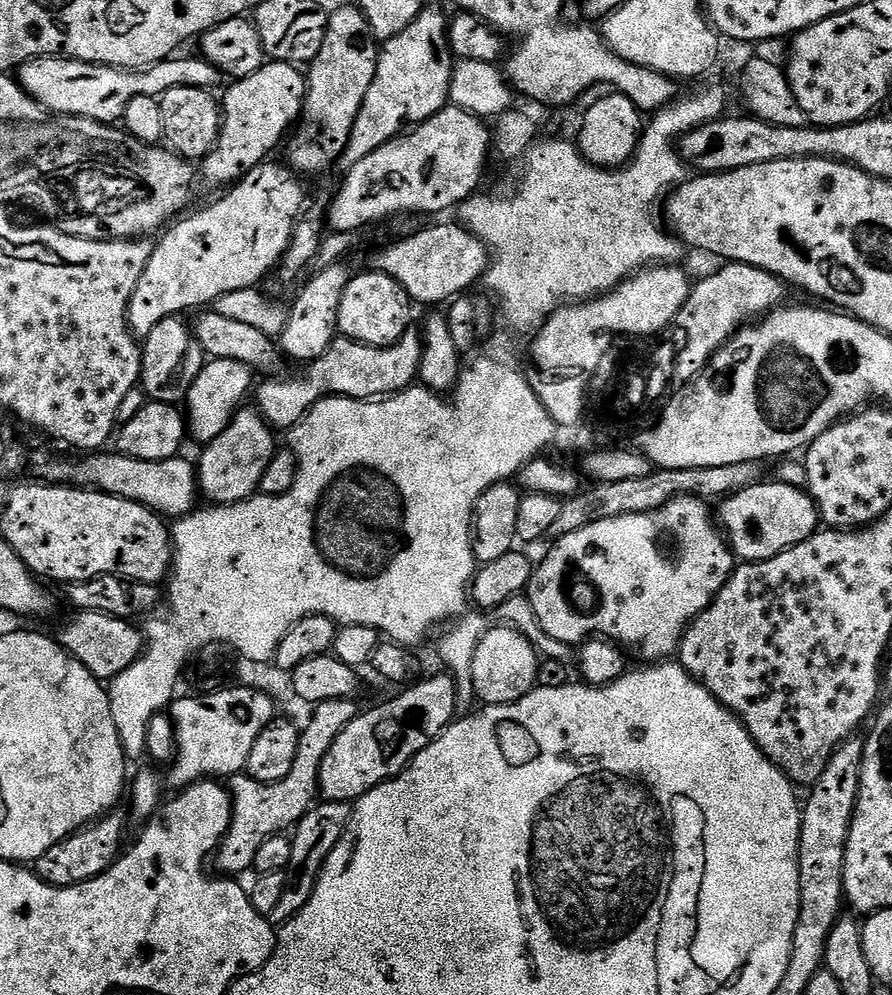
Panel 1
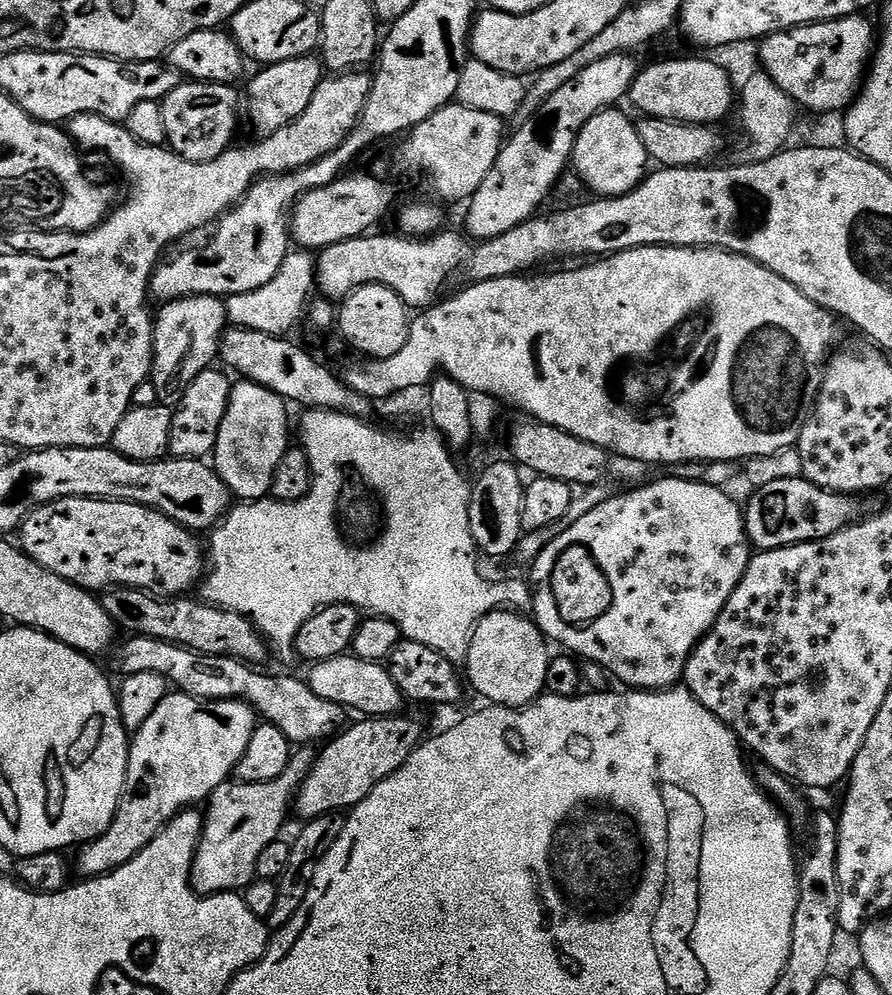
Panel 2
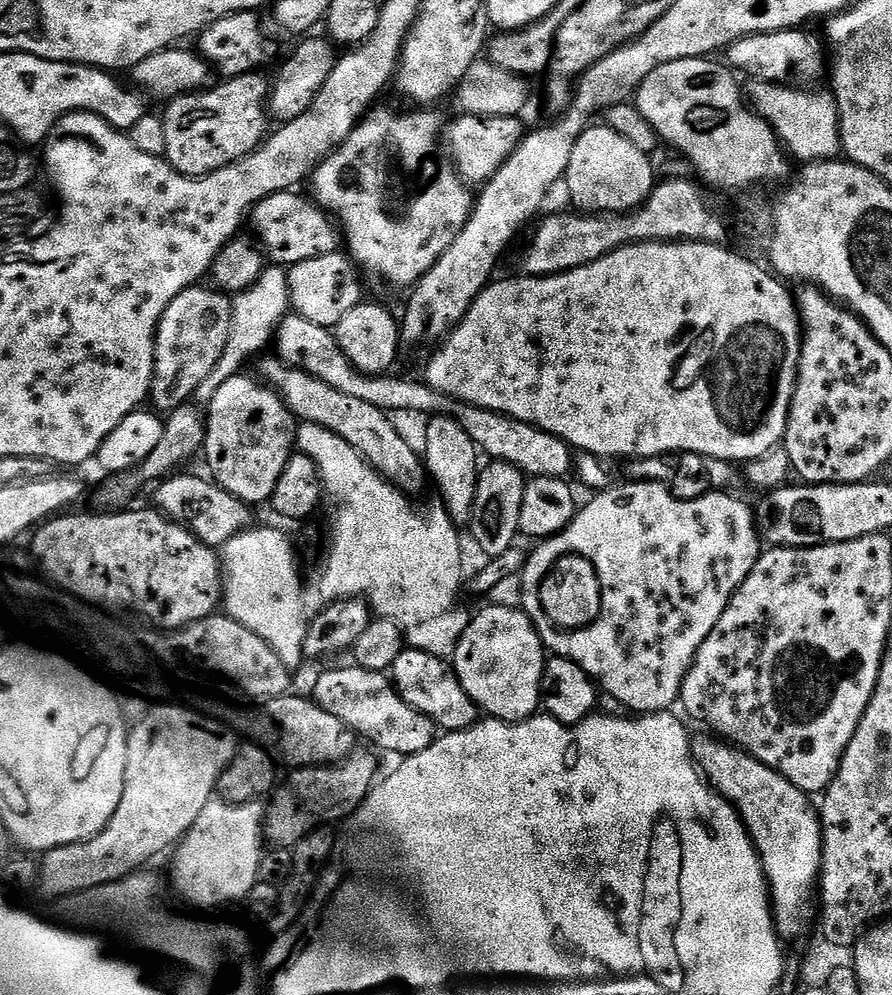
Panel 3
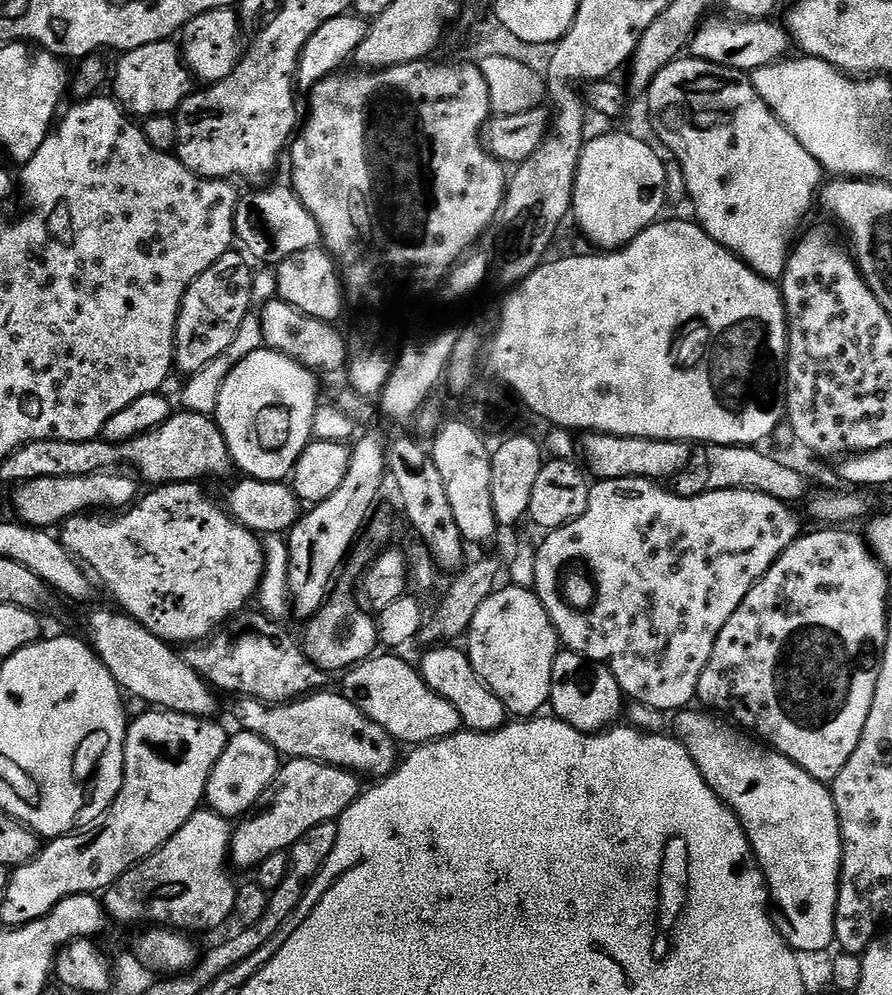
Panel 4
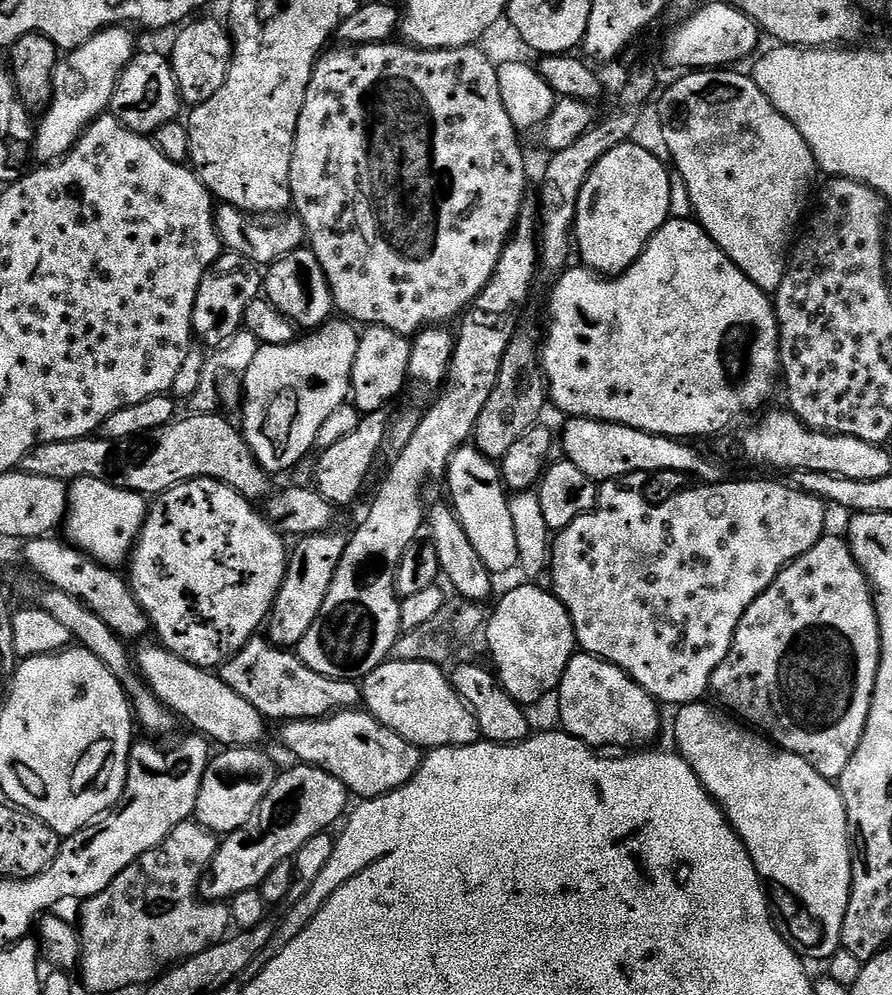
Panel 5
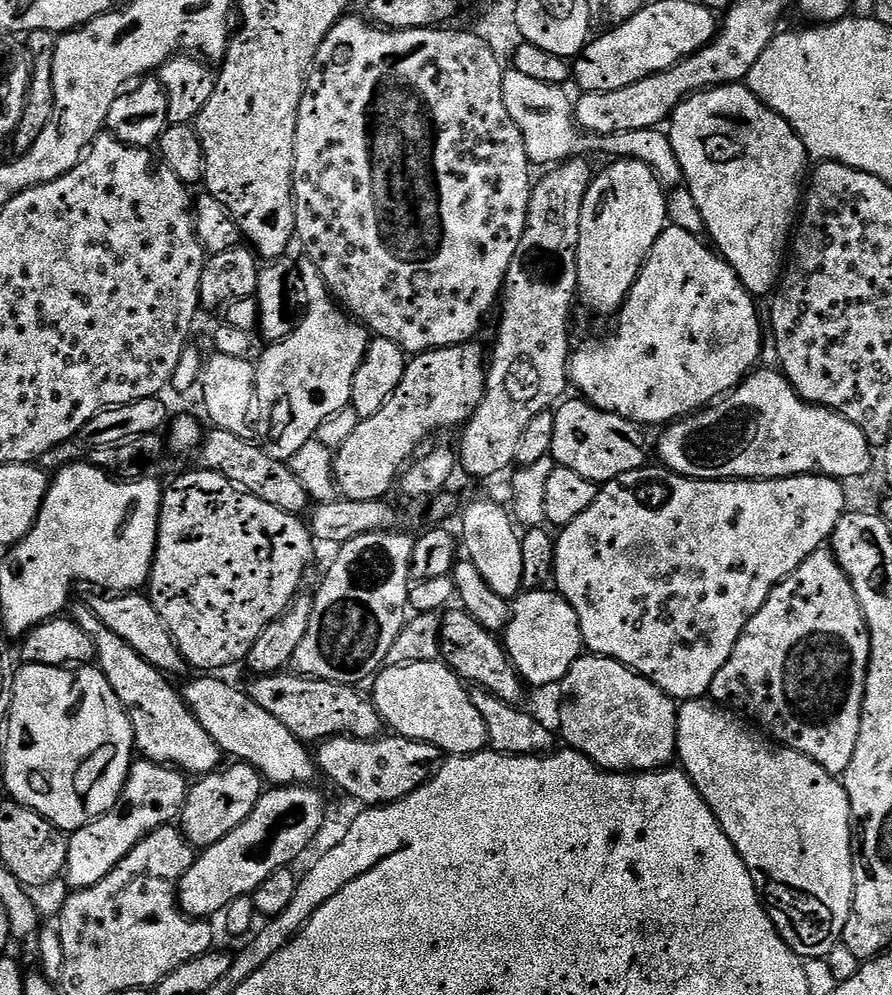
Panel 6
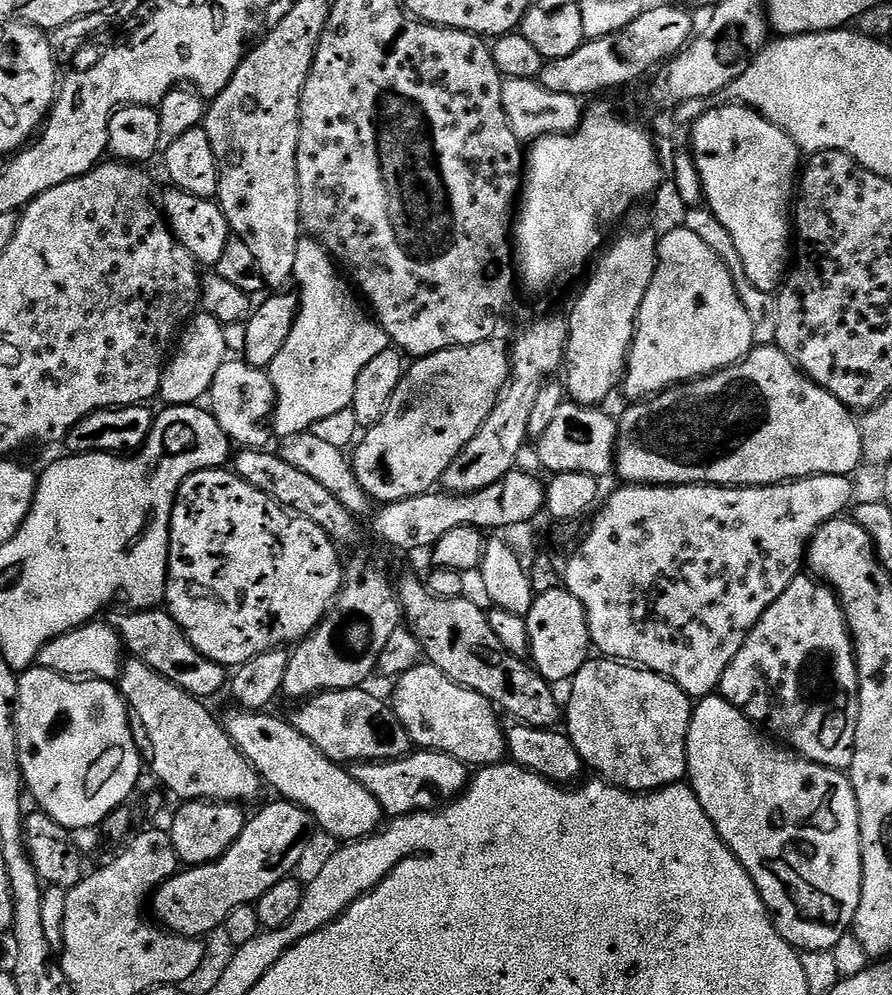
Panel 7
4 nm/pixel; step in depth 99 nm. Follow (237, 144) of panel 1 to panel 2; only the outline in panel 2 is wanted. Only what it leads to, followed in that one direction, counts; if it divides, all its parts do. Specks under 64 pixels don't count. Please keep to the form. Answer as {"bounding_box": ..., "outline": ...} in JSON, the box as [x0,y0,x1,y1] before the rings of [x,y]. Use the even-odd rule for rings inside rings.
{"bounding_box":[248,55,322,134],"outline":[[[315,55],[299,56],[286,62],[269,64],[259,71],[248,84],[248,116],[260,134],[277,132],[282,130],[282,126],[294,122],[294,118],[310,106],[310,98],[314,98],[314,90],[318,90],[322,79],[322,64]]]}

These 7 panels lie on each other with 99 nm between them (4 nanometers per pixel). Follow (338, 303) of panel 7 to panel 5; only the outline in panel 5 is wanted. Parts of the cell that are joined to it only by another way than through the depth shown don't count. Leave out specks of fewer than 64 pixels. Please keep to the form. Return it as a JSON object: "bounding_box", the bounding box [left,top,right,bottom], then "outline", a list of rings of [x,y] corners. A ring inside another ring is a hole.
{"bounding_box":[242,318,360,473],"outline":[[[333,318],[327,324],[301,335],[290,344],[266,344],[260,347],[258,354],[254,354],[254,362],[250,362],[250,366],[242,374],[242,431],[248,449],[265,472],[287,473],[304,460],[302,458],[308,451],[313,451],[322,422],[326,422],[326,418],[330,418],[330,414],[334,414],[334,410],[338,410],[338,406],[342,406],[349,399],[352,367],[358,354],[359,341],[360,332],[355,323],[344,318]]]}

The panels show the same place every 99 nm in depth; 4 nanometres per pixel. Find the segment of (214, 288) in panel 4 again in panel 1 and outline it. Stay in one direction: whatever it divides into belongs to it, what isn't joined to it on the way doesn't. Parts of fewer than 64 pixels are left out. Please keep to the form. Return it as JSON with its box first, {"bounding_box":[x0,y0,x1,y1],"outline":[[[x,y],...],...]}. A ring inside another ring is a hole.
{"bounding_box":[139,315,206,405],"outline":[[[179,315],[166,318],[162,322],[158,322],[158,326],[154,326],[154,330],[150,330],[150,334],[143,337],[142,351],[140,353],[140,383],[139,387],[144,388],[144,392],[149,401],[158,404],[175,404],[183,405],[188,398],[188,391],[194,382],[194,378],[198,378],[198,374],[204,369],[206,357],[202,346],[196,340],[193,329]]]}

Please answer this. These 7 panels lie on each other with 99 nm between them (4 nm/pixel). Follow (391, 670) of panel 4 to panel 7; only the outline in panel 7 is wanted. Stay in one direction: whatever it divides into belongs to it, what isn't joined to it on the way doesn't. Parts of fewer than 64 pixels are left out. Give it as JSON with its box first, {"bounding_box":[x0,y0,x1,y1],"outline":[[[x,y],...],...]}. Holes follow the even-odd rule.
{"bounding_box":[390,662,506,766],"outline":[[[427,662],[402,673],[395,684],[396,693],[390,704],[402,726],[406,726],[413,745],[445,752],[469,766],[499,764],[505,759],[506,732],[503,727],[500,729],[497,709],[485,696],[454,683],[442,670]]]}

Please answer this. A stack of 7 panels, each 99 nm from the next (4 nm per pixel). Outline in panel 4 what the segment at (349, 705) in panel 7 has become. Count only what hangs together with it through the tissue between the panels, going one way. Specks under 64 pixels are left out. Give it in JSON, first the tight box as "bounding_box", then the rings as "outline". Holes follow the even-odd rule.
{"bounding_box":[183,614,329,704],"outline":[[[241,614],[227,626],[208,637],[203,642],[197,642],[183,649],[184,660],[204,679],[204,683],[211,686],[217,693],[233,692],[233,697],[261,700],[267,704],[289,704],[291,700],[298,700],[329,687],[329,673],[323,672],[304,653],[301,641],[296,640],[277,621],[263,615],[248,616]]]}

